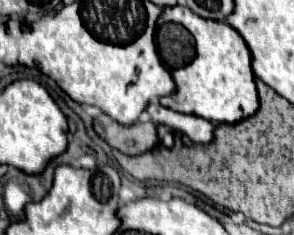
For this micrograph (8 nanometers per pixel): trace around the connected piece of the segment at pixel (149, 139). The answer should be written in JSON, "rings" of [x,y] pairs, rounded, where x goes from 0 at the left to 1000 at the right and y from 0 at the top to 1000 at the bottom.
{"rings":[[[344,485],[323,502],[316,545],[378,630],[439,664],[507,647],[541,613],[520,519],[459,519],[446,536],[418,536],[378,511],[364,485]]]}

